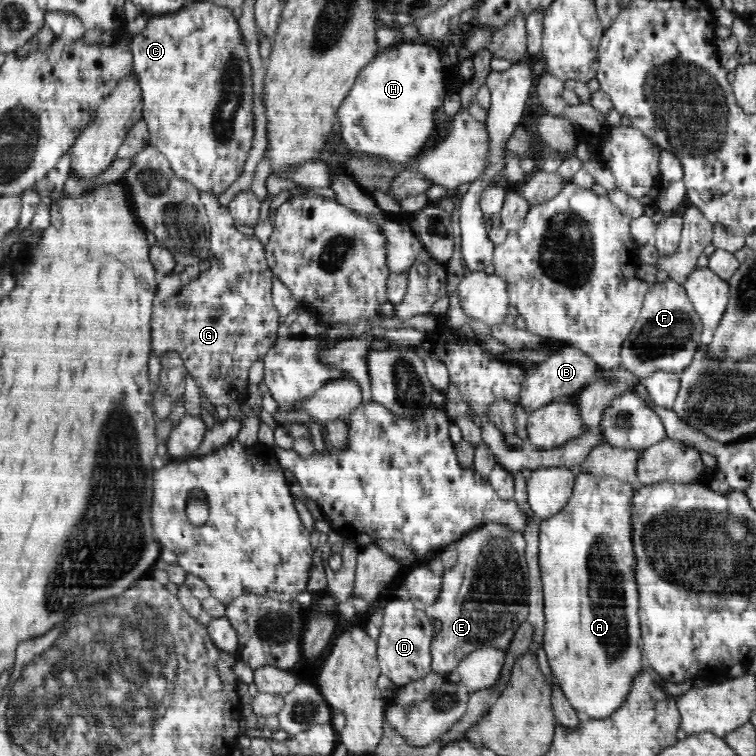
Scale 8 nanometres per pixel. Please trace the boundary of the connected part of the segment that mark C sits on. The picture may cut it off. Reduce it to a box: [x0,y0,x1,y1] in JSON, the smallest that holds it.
[131,3,254,195]

